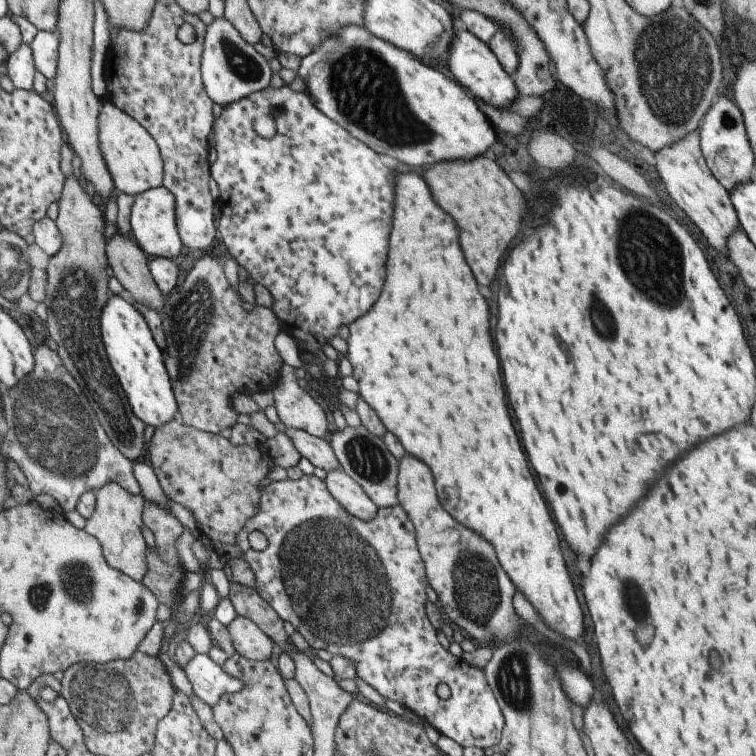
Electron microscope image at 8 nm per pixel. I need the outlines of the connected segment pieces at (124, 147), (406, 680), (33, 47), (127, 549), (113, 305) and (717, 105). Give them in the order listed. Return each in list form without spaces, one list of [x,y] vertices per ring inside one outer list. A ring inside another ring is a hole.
[[[102,99],[98,115],[98,142],[114,188],[134,197],[162,186],[162,159],[151,136],[127,114]]]
[[[302,475],[299,479],[287,478],[281,482],[271,482],[260,490],[260,498],[256,511],[245,525],[235,534],[234,544],[241,550],[241,559],[247,563],[255,577],[255,588],[257,595],[271,606],[271,609],[279,616],[279,619],[289,622],[293,629],[299,633],[312,651],[325,649],[331,654],[339,654],[346,657],[354,665],[356,676],[365,681],[371,688],[375,689],[381,697],[386,698],[392,707],[404,707],[419,717],[423,723],[430,724],[439,735],[453,740],[463,747],[489,748],[499,745],[501,730],[504,726],[504,719],[495,701],[491,688],[487,685],[485,676],[479,668],[473,668],[460,658],[452,656],[448,650],[443,650],[437,642],[436,631],[432,628],[427,619],[423,603],[427,598],[432,597],[428,591],[428,583],[424,574],[424,565],[417,551],[413,526],[407,519],[405,512],[398,506],[389,509],[379,509],[373,520],[362,522],[343,511],[342,507],[329,495],[325,484],[315,476]],[[256,530],[265,537],[267,546],[261,552],[252,550],[247,542],[247,535]],[[443,683],[449,687],[449,698],[440,700],[435,693],[437,684]]]
[[[56,30],[39,31],[28,45],[32,55],[34,70],[41,73],[45,79],[51,79],[56,74],[59,36]]]
[[[111,482],[93,494],[94,510],[82,530],[99,542],[103,559],[110,568],[141,582],[146,574],[146,545],[141,535],[141,512],[144,504],[142,493],[132,496]]]
[[[110,294],[101,308],[98,324],[108,364],[132,414],[154,428],[177,418],[174,393],[163,366],[163,352],[155,345],[145,320],[131,302],[125,296]]]
[[[717,94],[702,117],[697,132],[702,158],[711,175],[725,190],[729,191],[737,183],[755,177],[752,170],[754,159],[747,143],[740,111],[734,102],[725,98],[725,95]]]

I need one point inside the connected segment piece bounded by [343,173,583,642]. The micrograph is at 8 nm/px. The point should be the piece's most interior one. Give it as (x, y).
(423, 358)

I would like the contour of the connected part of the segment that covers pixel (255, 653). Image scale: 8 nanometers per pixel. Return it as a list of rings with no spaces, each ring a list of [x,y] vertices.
[[[235,616],[226,628],[237,655],[252,662],[270,658],[272,641],[251,620]]]

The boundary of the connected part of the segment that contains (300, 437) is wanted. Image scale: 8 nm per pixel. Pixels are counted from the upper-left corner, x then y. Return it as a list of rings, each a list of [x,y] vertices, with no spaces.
[[[286,428],[283,430],[291,440],[300,457],[306,458],[314,468],[333,471],[340,467],[327,439],[313,437],[303,430]]]

